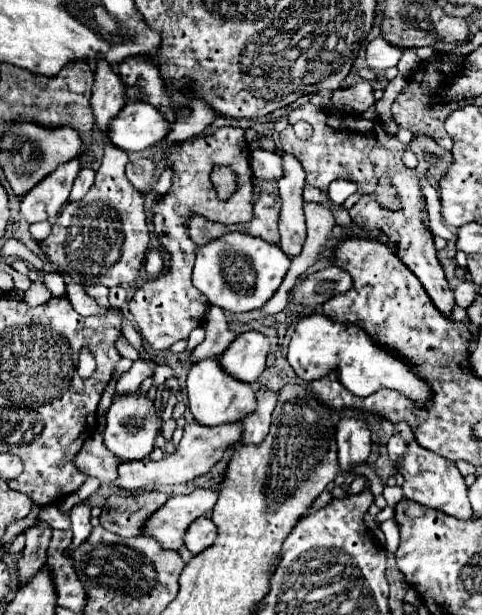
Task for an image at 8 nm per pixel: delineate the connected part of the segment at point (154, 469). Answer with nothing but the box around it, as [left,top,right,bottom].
[116,422,242,492]

